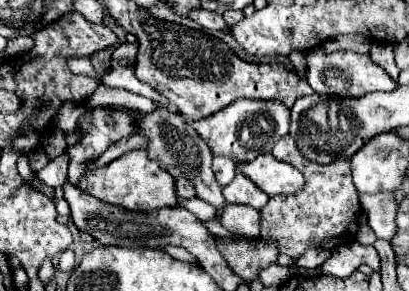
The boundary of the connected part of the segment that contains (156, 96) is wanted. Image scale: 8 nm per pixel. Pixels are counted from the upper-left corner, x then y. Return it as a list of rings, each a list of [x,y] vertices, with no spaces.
[[[113,63],[113,65],[115,65],[113,71],[103,75],[103,83],[105,85],[109,85],[109,87],[123,87],[123,89],[127,89],[131,93],[139,93],[143,97],[149,97],[149,99],[153,99],[157,103],[167,105],[167,99],[159,91],[155,91],[151,85],[147,85],[147,83],[143,83],[143,81],[139,81],[135,77],[133,67],[121,67],[119,63]]]

